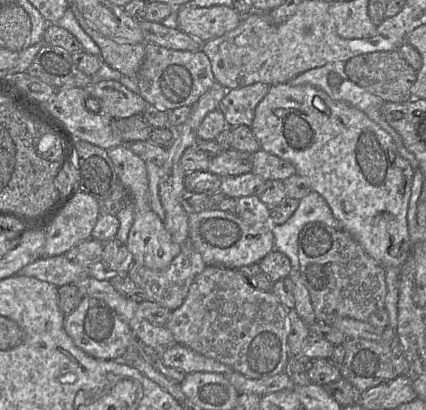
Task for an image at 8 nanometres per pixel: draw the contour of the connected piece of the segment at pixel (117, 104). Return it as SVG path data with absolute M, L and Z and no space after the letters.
M101 80L88 89L88 97L98 99L100 112L113 119L141 114L148 103L139 93L132 92L117 80Z

